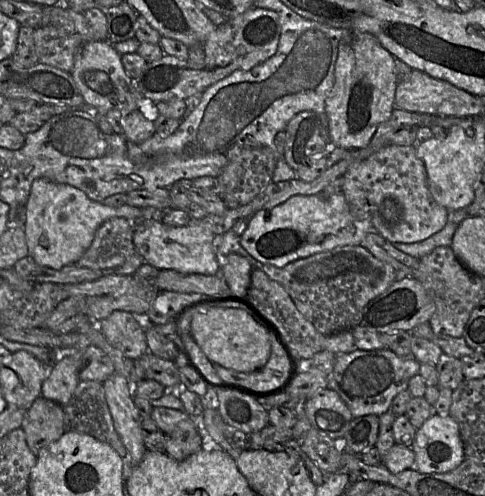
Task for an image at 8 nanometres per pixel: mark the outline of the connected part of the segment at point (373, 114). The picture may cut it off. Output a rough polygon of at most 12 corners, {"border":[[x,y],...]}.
{"border":[[369,33],[340,44],[331,146],[365,148],[395,107],[395,57]]}

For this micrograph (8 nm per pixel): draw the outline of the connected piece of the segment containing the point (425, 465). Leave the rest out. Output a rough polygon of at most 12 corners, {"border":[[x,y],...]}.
{"border":[[435,412],[416,430],[414,469],[452,471],[465,459],[457,422]]}

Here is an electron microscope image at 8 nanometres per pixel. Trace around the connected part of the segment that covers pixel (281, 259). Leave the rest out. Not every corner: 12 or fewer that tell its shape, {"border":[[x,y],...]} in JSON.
{"border":[[335,193],[295,195],[239,237],[275,267],[373,232]]}

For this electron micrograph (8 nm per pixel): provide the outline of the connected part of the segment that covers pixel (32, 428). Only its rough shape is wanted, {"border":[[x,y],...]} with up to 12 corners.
{"border":[[39,397],[22,427],[37,456],[66,432],[64,407]]}

